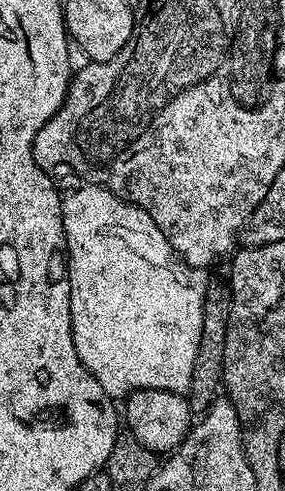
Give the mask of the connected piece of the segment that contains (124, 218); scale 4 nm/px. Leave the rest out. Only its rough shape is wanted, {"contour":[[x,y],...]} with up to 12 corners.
{"contour":[[106,188],[62,202],[76,354],[189,393],[207,269]]}

